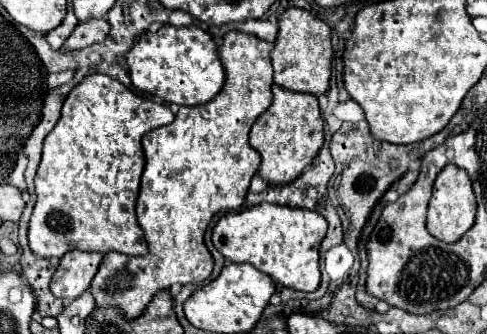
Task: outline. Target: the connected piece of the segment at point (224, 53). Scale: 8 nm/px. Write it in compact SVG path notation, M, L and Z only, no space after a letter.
M243 32L225 34L223 44L219 48L219 56L227 72L227 84L219 92L219 96L213 102L197 106L197 108L181 106L175 120L169 126L161 126L143 136L145 170L143 170L141 190L137 198L137 218L139 218L139 226L145 232L149 254L129 256L125 260L125 254L119 254L119 252L109 252L105 254L105 258L103 254L97 254L97 252L87 252L87 254L69 252L61 258L59 268L51 280L51 292L57 298L75 300L91 286L89 292L93 294L99 308L121 306L127 318L137 318L147 308L155 292L169 290L177 282L179 284L201 284L211 276L213 258L203 242L209 220L219 210L241 210L243 208L251 176L259 168L259 152L255 152L255 148L249 144L249 130L253 122L257 120L257 116L263 114L271 106L271 86L273 86L271 48L273 48L271 42L259 40Z

